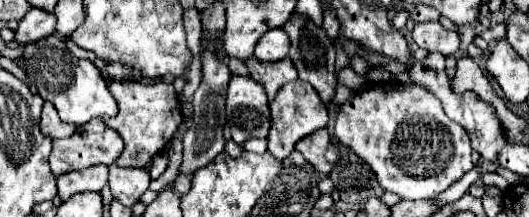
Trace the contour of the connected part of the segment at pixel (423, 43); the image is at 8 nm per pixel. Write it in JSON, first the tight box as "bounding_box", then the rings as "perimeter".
{"bounding_box":[412,23,460,57],"perimeter":[[[418,23],[412,31],[412,39],[418,47],[422,49],[428,49],[430,53],[434,51],[440,51],[442,55],[450,57],[458,51],[458,45],[460,45],[460,37],[458,33],[452,33],[452,31],[446,31],[440,23]]]}

